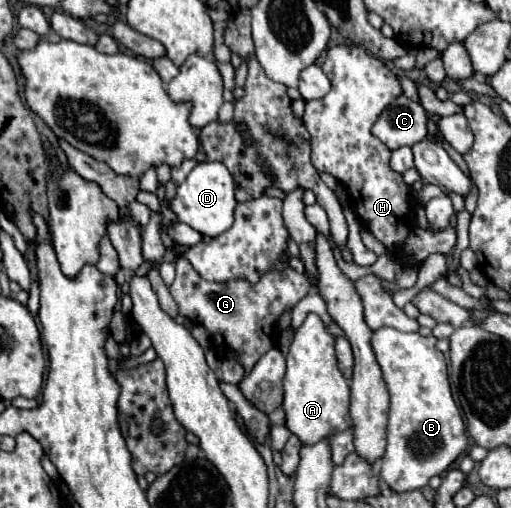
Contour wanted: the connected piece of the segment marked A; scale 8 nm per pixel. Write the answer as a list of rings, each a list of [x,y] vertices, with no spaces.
[[[309,315],[305,323],[295,329],[293,343],[287,353],[287,371],[283,377],[283,411],[285,427],[299,437],[303,445],[315,445],[323,439],[349,429],[349,399],[351,389],[347,379],[337,367],[335,359],[335,337],[325,331],[323,321],[317,315]]]

